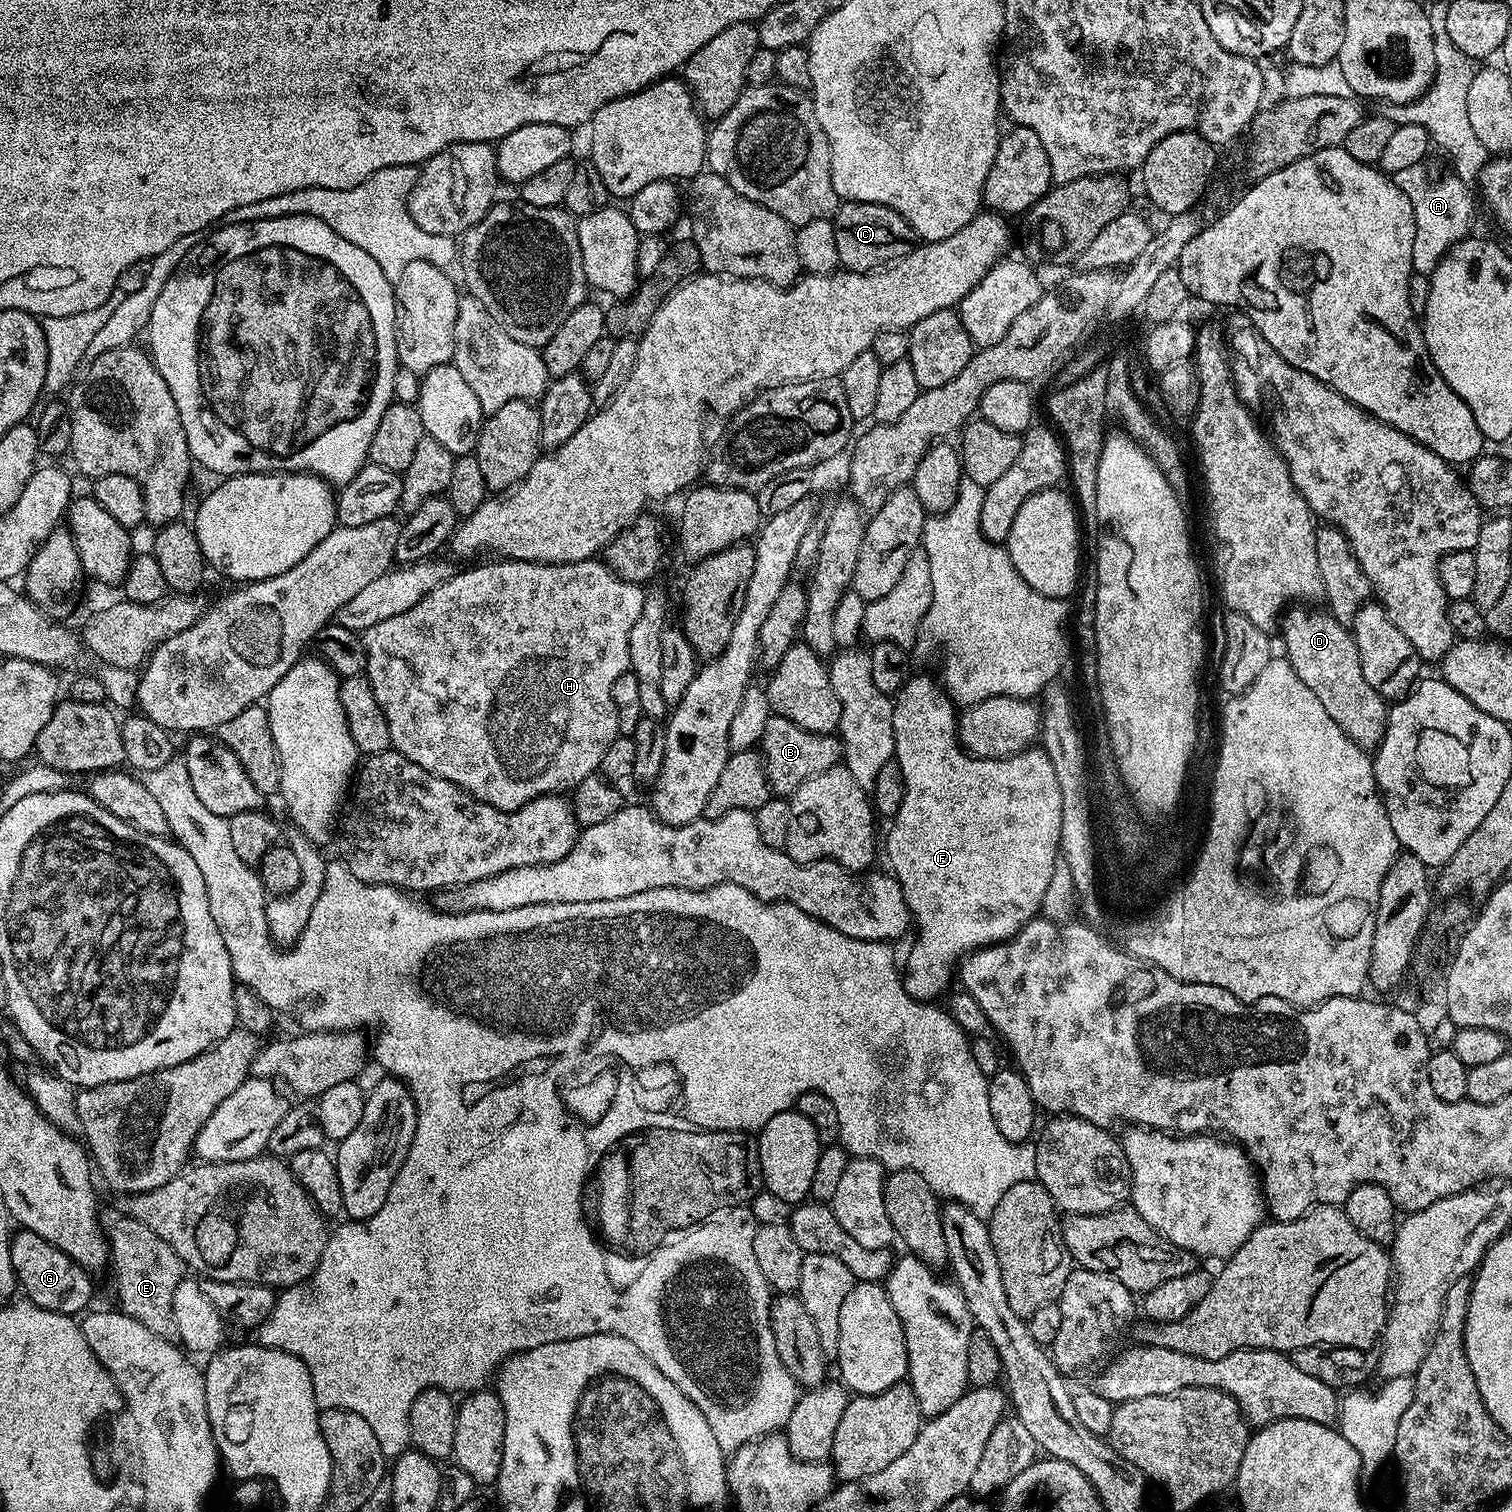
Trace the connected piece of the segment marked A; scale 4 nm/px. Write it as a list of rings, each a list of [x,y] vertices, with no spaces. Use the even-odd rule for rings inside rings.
[[[1415,164],[1406,170],[1394,173],[1398,190],[1410,198],[1414,206],[1414,254],[1412,255],[1413,273],[1431,274],[1441,258],[1458,241],[1465,239],[1472,228],[1472,215],[1476,212],[1477,201],[1469,185],[1464,184],[1455,174],[1448,174],[1441,180],[1431,180],[1424,164]]]

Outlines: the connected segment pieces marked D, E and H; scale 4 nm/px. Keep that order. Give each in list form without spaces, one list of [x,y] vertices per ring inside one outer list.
[[[1292,606],[1283,613],[1283,655],[1290,662],[1290,666],[1294,666],[1294,674],[1298,674],[1298,678],[1302,678],[1302,682],[1306,682],[1306,686],[1310,686],[1310,690],[1314,690],[1318,702],[1322,702],[1322,707],[1326,709],[1326,714],[1330,714],[1330,718],[1334,718],[1334,722],[1338,722],[1338,726],[1345,734],[1360,748],[1374,750],[1386,734],[1389,705],[1384,697],[1374,690],[1374,686],[1370,686],[1370,682],[1366,682],[1366,678],[1362,678],[1362,666],[1358,662],[1358,650],[1351,631],[1345,625],[1338,623],[1327,611],[1311,612],[1308,608],[1311,607]]]
[[[127,1218],[117,1221],[106,1235],[119,1311],[142,1322],[146,1330],[154,1330],[158,1338],[179,1341],[178,1322],[174,1322],[174,1290],[178,1290],[178,1282],[186,1276],[183,1259],[166,1242],[155,1239],[150,1226]]]
[[[497,559],[496,564],[480,564],[469,572],[457,571],[442,586],[430,590],[406,614],[394,614],[378,626],[370,626],[362,634],[364,648],[368,651],[366,675],[386,714],[386,726],[390,726],[392,748],[410,762],[422,766],[430,774],[457,784],[482,804],[513,812],[539,796],[564,794],[575,789],[582,778],[593,775],[599,769],[608,747],[620,735],[618,714],[614,710],[612,687],[614,681],[630,669],[630,630],[642,614],[645,589],[618,578],[599,559],[583,560],[573,564],[535,564],[521,560]]]

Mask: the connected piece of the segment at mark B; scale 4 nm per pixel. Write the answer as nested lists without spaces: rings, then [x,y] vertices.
[[[775,714],[766,722],[766,730],[762,730],[758,748],[764,757],[768,787],[780,798],[791,797],[792,793],[798,790],[798,786],[802,786],[802,782],[822,774],[822,770],[830,770],[842,760],[839,735],[819,736],[802,730],[802,726],[790,722],[790,718]]]

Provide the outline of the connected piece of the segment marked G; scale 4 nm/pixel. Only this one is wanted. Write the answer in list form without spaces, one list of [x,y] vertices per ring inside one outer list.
[[[23,1230],[17,1233],[17,1236],[15,1233],[11,1237],[10,1258],[16,1271],[19,1291],[28,1295],[25,1296],[27,1303],[37,1304],[51,1312],[61,1312],[64,1316],[75,1317],[76,1312],[83,1313],[92,1300],[93,1277],[82,1265],[76,1264],[65,1252],[58,1250],[58,1246],[46,1242],[46,1238],[38,1238],[38,1234]]]

